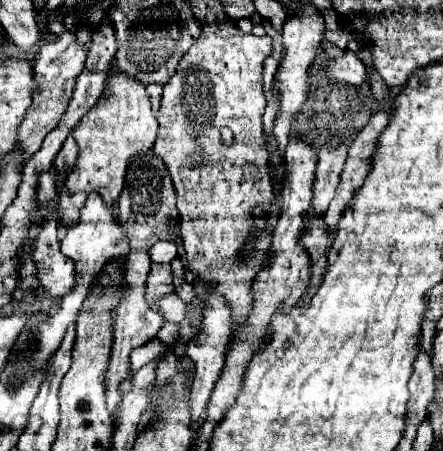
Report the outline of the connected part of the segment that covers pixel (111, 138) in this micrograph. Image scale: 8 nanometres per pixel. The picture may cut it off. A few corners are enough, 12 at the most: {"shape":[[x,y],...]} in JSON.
{"shape":[[109,74],[73,130],[79,156],[59,196],[73,228],[89,192],[117,204],[157,118],[137,80]]}

